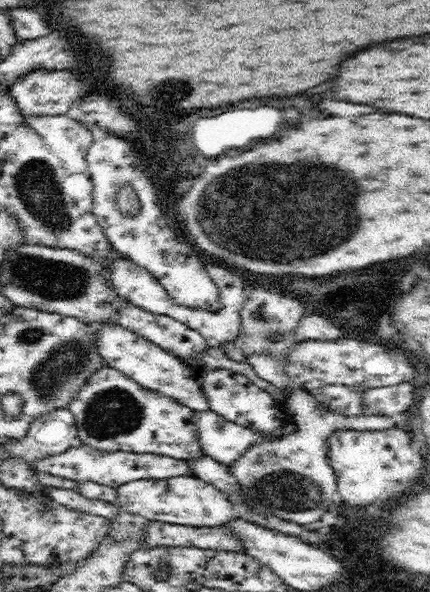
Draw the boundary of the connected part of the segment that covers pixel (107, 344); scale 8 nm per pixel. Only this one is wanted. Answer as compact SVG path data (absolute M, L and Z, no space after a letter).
M118 323L97 327L98 345L101 356L113 369L129 376L141 387L157 392L194 412L211 411L207 394L203 391L199 378L183 360L169 354L157 344L122 328Z

